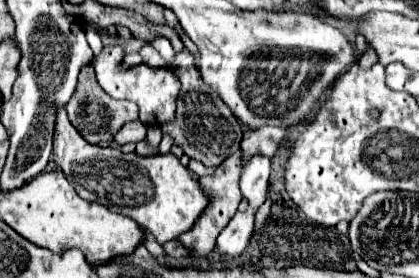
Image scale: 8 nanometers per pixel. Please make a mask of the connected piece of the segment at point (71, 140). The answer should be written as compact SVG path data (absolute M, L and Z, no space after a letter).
M59 110L59 118L55 118L53 160L83 200L97 202L111 212L137 220L159 244L187 232L209 204L197 180L173 154L141 158L137 154L123 154L119 148L111 146L91 146L73 128L65 110Z

